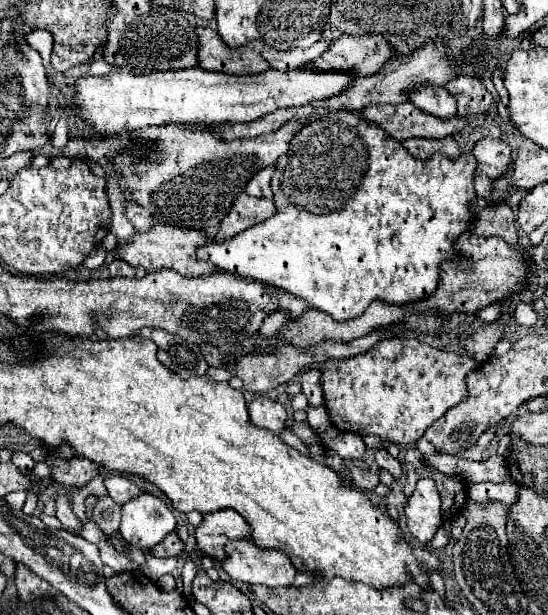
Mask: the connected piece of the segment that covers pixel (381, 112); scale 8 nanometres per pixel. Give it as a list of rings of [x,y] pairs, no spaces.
[[[410,102],[388,106],[366,106],[366,110],[362,110],[362,116],[366,120],[376,122],[394,140],[400,142],[408,138],[446,138],[468,126],[468,120],[462,116],[436,118],[424,114]]]

